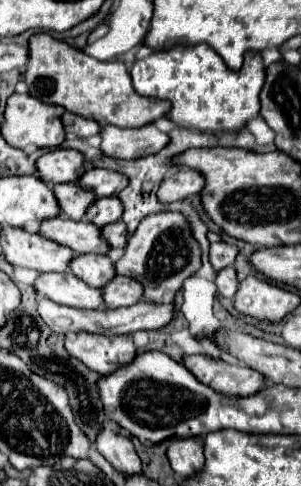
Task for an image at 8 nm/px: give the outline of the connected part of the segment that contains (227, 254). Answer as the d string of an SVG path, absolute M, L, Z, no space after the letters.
M217 242L217 244L211 244L211 252L209 252L209 258L211 258L211 264L213 268L219 272L227 266L231 266L235 262L239 254L239 248L235 244L227 244L227 242Z

